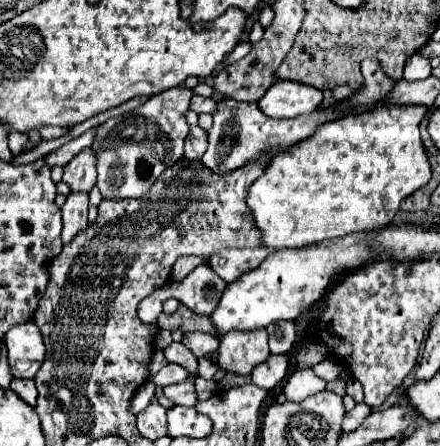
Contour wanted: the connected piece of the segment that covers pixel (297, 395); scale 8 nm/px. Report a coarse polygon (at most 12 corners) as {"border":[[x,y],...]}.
{"border":[[296,369],[284,385],[290,401],[302,401],[326,381],[312,369]]}

